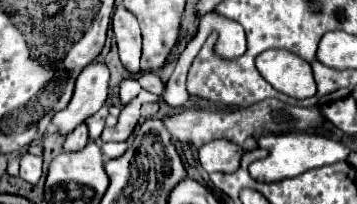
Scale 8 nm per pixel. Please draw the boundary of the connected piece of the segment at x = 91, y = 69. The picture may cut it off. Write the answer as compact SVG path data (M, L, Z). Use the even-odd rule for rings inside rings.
M89 64L77 78L75 94L61 114L53 116L53 124L59 136L71 134L79 124L93 116L107 100L109 68L105 64Z

